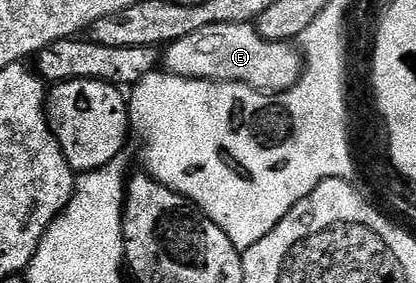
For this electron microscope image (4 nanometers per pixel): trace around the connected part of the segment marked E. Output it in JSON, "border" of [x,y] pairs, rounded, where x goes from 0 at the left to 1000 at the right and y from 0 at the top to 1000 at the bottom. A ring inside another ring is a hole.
{"border":[[[596,78],[579,85],[507,85],[507,99],[486,99],[440,141],[421,141],[392,177],[392,233],[404,258],[442,276],[476,276],[490,290],[579,290],[613,318],[673,325],[695,318],[724,276],[728,191],[709,159],[688,148],[654,148],[635,138],[618,110],[615,88]]]}

